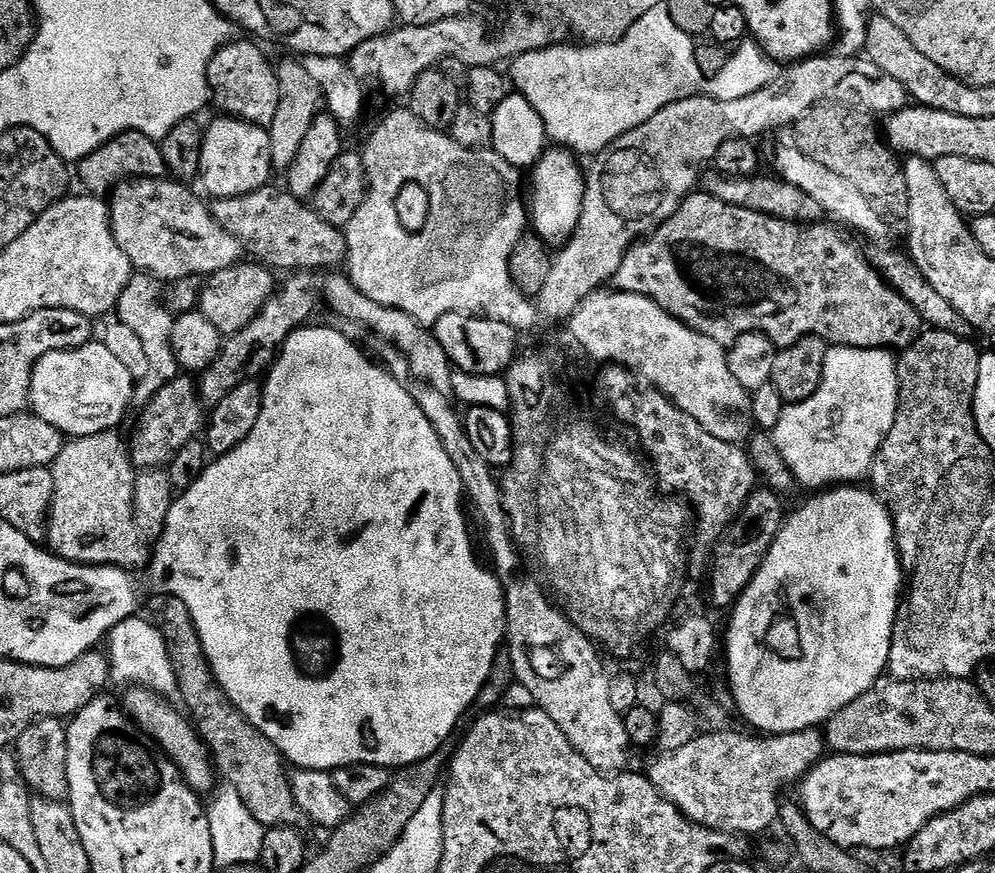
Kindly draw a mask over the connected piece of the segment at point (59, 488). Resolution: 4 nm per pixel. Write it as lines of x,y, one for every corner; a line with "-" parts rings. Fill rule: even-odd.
119,431
99,432
69,439
50,466
54,478
54,498
46,529
46,544
64,560
75,564
143,569
150,559
150,548
134,522
134,482
137,469
129,445

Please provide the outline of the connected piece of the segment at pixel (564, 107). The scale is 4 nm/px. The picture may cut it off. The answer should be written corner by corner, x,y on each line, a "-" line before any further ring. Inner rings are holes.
662,2
654,6
654,10
642,14
642,18
638,18
638,22
630,26
621,40
611,40
608,44
585,43
580,46
584,48
553,42
547,48
516,56
510,61
511,87
524,96
526,102
534,106
534,110
538,110
538,118
542,118
549,141
553,145
576,154
599,154
618,138
622,138
622,134
654,118
658,110
682,98
697,95
703,89
700,87
704,84
704,72
696,61
696,44
693,37
678,28
677,23
670,18
670,10

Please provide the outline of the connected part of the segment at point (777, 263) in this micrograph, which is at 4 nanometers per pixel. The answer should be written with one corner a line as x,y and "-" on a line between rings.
697,190
682,202
682,206
676,214
669,218
667,224
648,233
633,244
631,250
622,258
622,266
618,266
614,277
614,284
619,291
630,294
642,294
658,306
662,306
664,312
669,312
675,320
680,320
694,331
706,334
706,338
714,338
714,342
725,346
731,346
742,334
750,332
761,332
767,340
772,341
777,349
789,348
791,344
797,344
802,338
816,336
829,346
841,348
886,348
889,350
903,350
920,335
922,321
920,315
898,294
896,290
888,285
883,276
876,271
871,259
860,253
860,248
852,240
847,240
841,229
835,223
812,222
807,226
801,226
791,220
779,220
773,216
767,216
754,210
746,210
742,206
730,206
726,202
716,200
703,190

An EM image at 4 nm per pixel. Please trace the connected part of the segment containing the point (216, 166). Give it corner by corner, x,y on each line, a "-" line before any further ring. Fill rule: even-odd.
219,119
204,128
199,183
204,183
209,197
218,200
229,200
265,187
274,176
268,129
254,126
248,120

